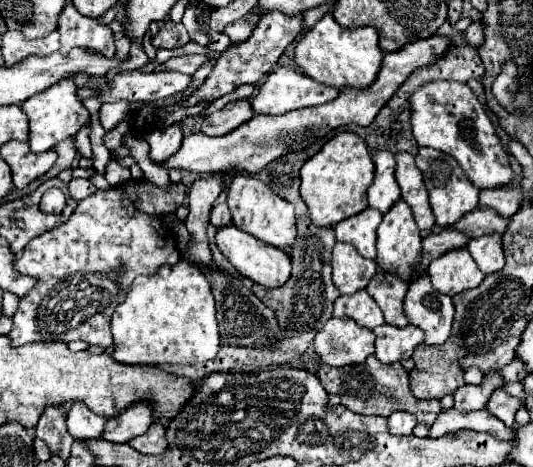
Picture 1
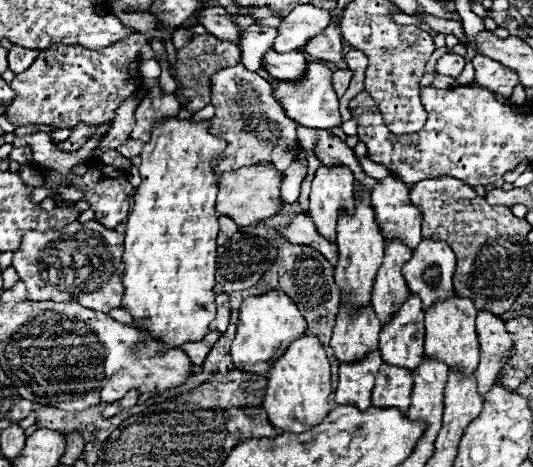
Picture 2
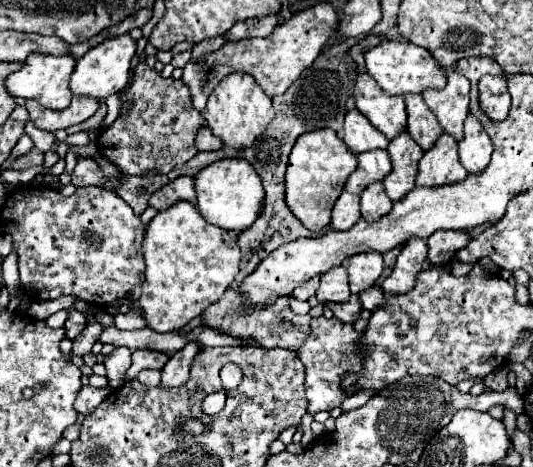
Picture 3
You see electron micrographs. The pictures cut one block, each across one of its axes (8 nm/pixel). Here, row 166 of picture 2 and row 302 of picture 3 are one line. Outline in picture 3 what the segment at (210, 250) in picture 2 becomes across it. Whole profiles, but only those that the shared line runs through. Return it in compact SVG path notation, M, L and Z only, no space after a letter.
M178 202L152 218L142 242L142 252L146 260L146 278L142 282L142 296L138 300L142 306L142 314L148 322L148 328L160 334L176 332L184 328L192 318L200 316L212 302L222 298L222 294L232 286L238 274L240 248L236 246L236 238L238 238L236 232L228 232L214 224L208 224L190 202Z

